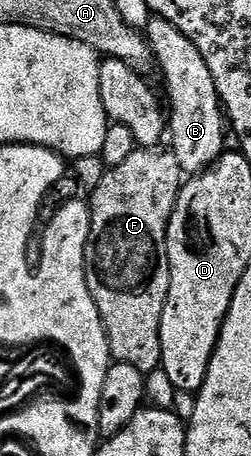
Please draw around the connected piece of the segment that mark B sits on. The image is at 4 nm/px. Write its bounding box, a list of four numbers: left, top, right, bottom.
[144,17,228,176]

